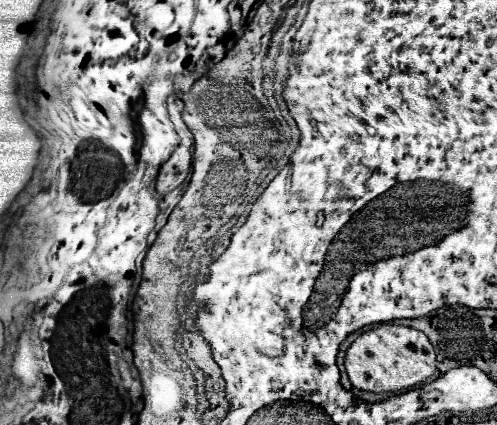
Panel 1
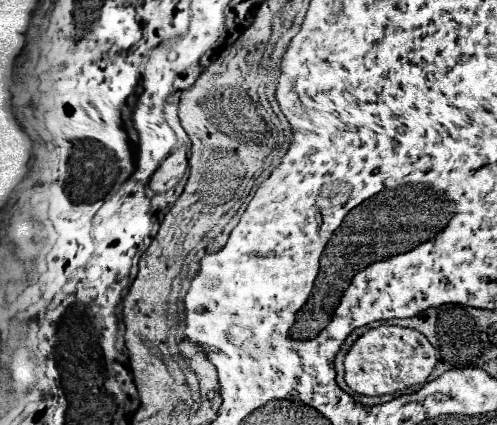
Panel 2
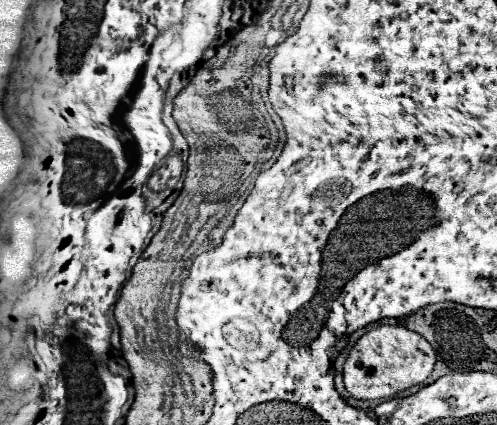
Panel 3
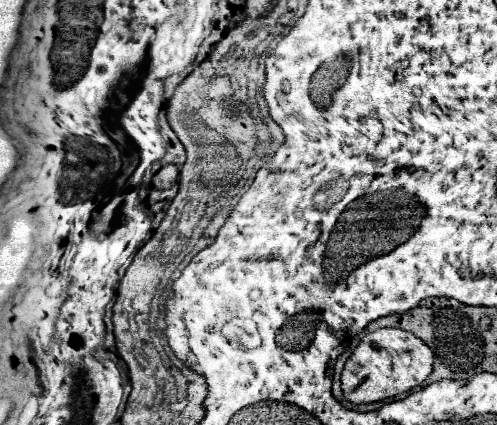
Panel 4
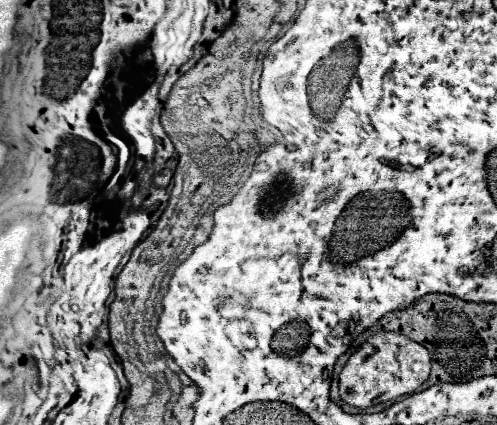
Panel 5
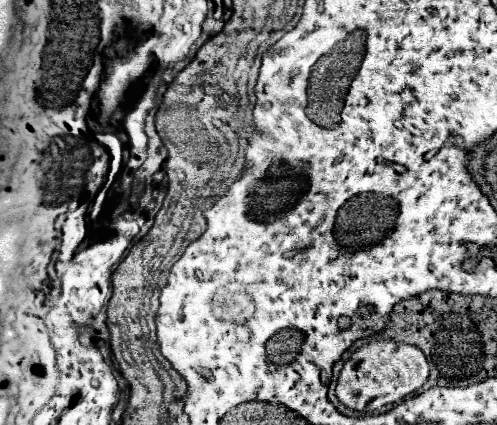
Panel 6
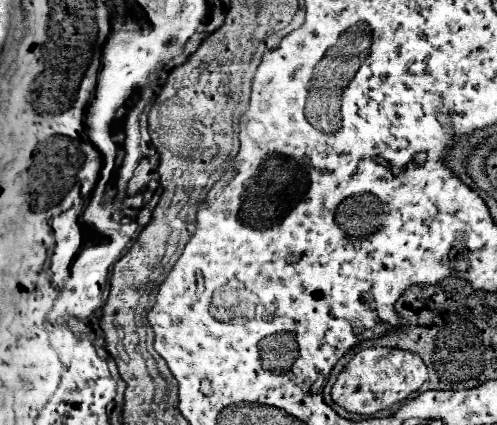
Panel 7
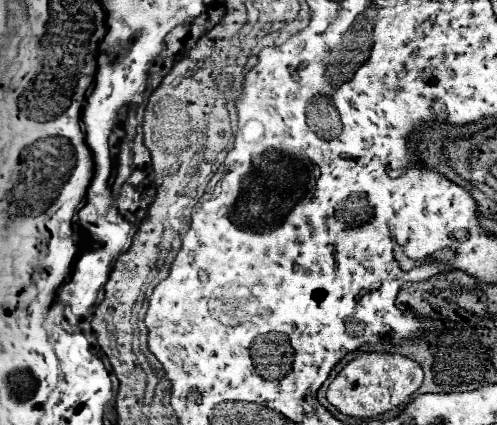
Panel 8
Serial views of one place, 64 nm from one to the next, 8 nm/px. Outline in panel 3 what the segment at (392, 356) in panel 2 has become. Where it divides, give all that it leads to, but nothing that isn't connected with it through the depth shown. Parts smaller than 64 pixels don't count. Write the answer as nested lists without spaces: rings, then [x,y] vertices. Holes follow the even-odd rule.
[[[378,326],[366,332],[344,364],[344,386],[352,398],[376,400],[390,398],[410,386],[422,384],[434,368],[436,352],[416,332],[402,326]]]

